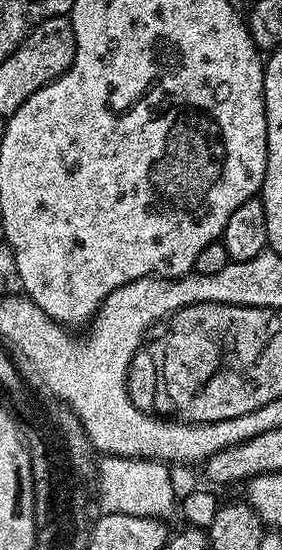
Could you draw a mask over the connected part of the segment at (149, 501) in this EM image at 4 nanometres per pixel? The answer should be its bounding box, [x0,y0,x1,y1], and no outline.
[98,454,178,519]

